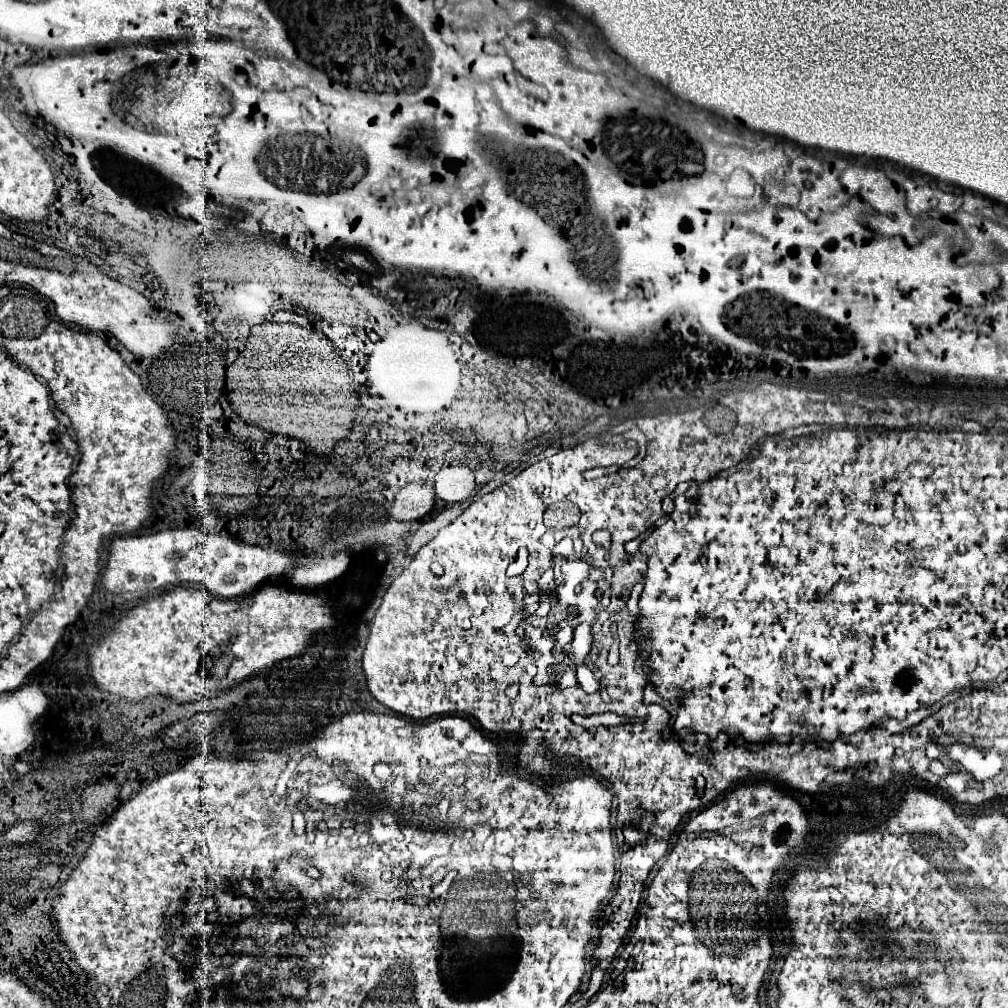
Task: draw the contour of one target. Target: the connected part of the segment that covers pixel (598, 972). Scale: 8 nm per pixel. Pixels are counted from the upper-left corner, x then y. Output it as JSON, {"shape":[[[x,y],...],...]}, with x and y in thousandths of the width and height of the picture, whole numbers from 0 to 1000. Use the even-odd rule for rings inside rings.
{"shape":[[[591,958],[587,961],[584,979],[582,981],[582,984],[578,986],[578,989],[584,989],[586,991],[586,989],[588,989],[594,983],[600,965],[600,962],[596,961],[594,958]]]}

